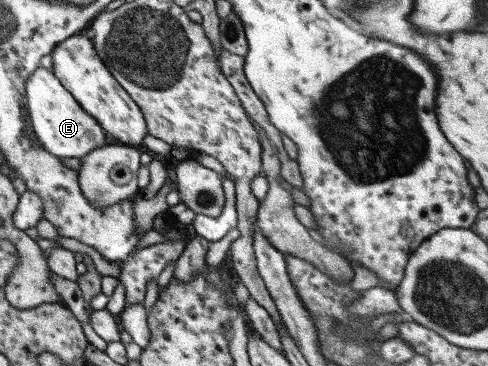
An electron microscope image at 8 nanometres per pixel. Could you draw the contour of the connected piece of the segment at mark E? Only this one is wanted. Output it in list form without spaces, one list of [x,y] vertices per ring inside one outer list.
[[[37,67],[25,79],[25,105],[34,137],[41,148],[55,158],[81,159],[97,147],[105,145],[105,131],[81,109],[72,95],[53,76],[51,70]]]

